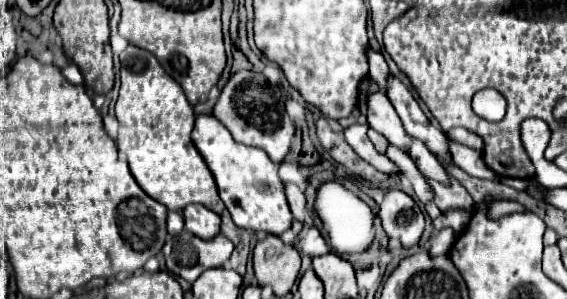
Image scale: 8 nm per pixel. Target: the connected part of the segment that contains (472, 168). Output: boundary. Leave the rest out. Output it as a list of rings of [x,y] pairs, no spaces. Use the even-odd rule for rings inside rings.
[[[446,134],[446,140],[448,140],[448,148],[450,148],[450,154],[452,154],[452,160],[454,160],[464,172],[468,172],[470,176],[478,176],[478,178],[494,178],[492,172],[484,166],[482,152],[472,150],[472,148],[468,148],[468,146],[462,146],[462,144],[454,142],[448,134]]]

